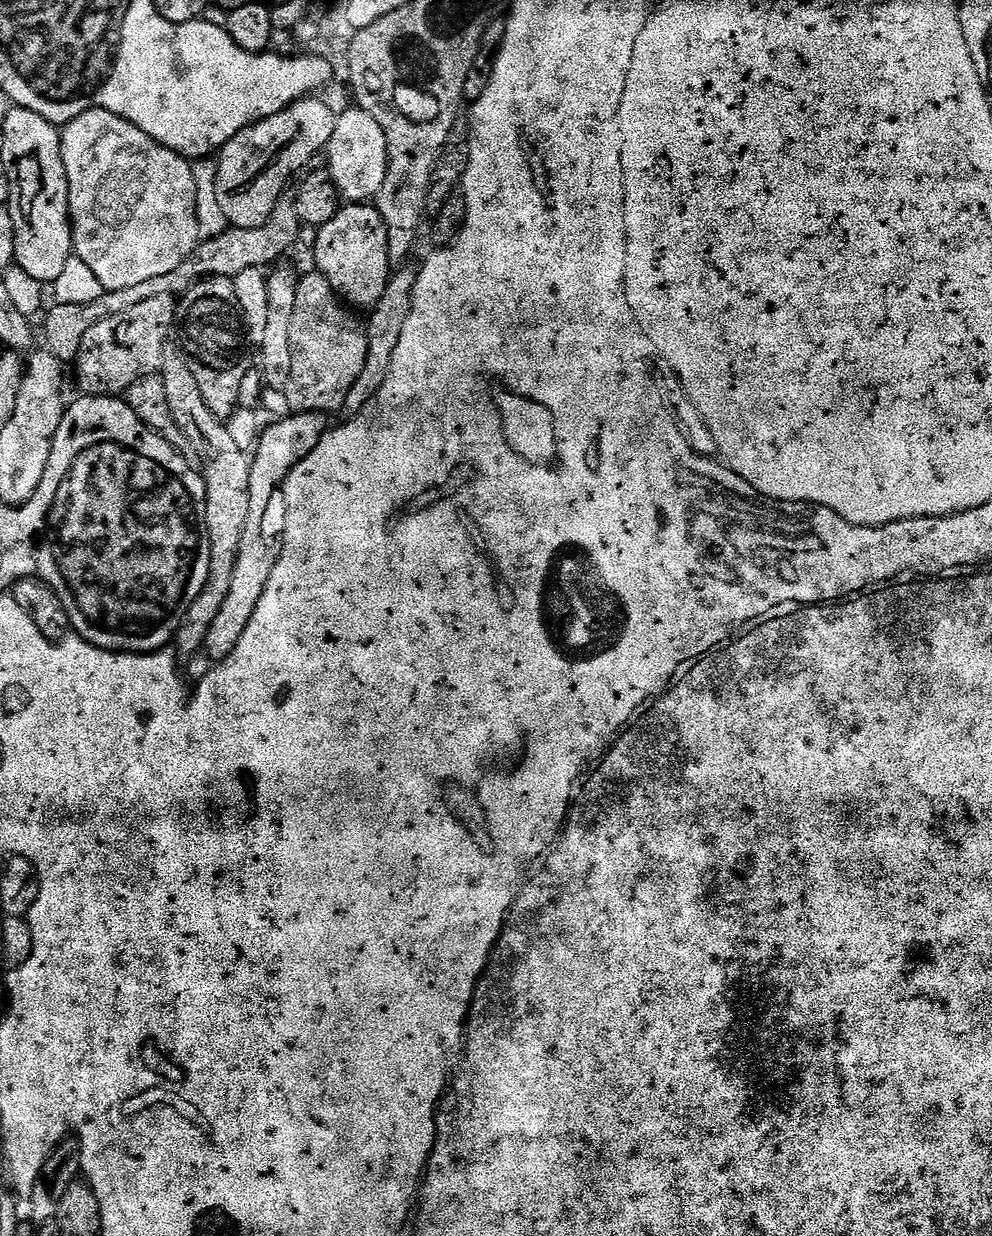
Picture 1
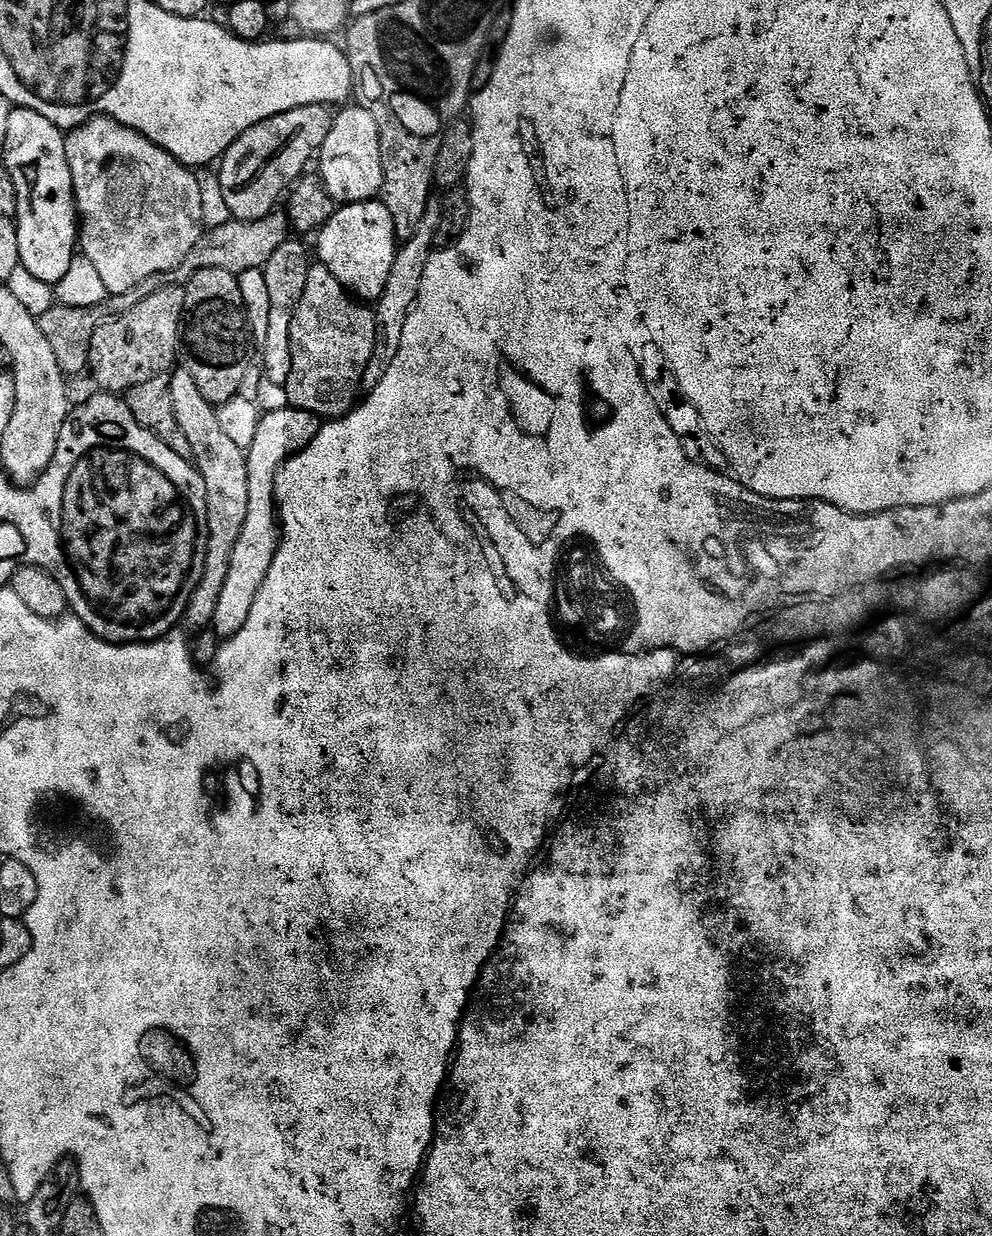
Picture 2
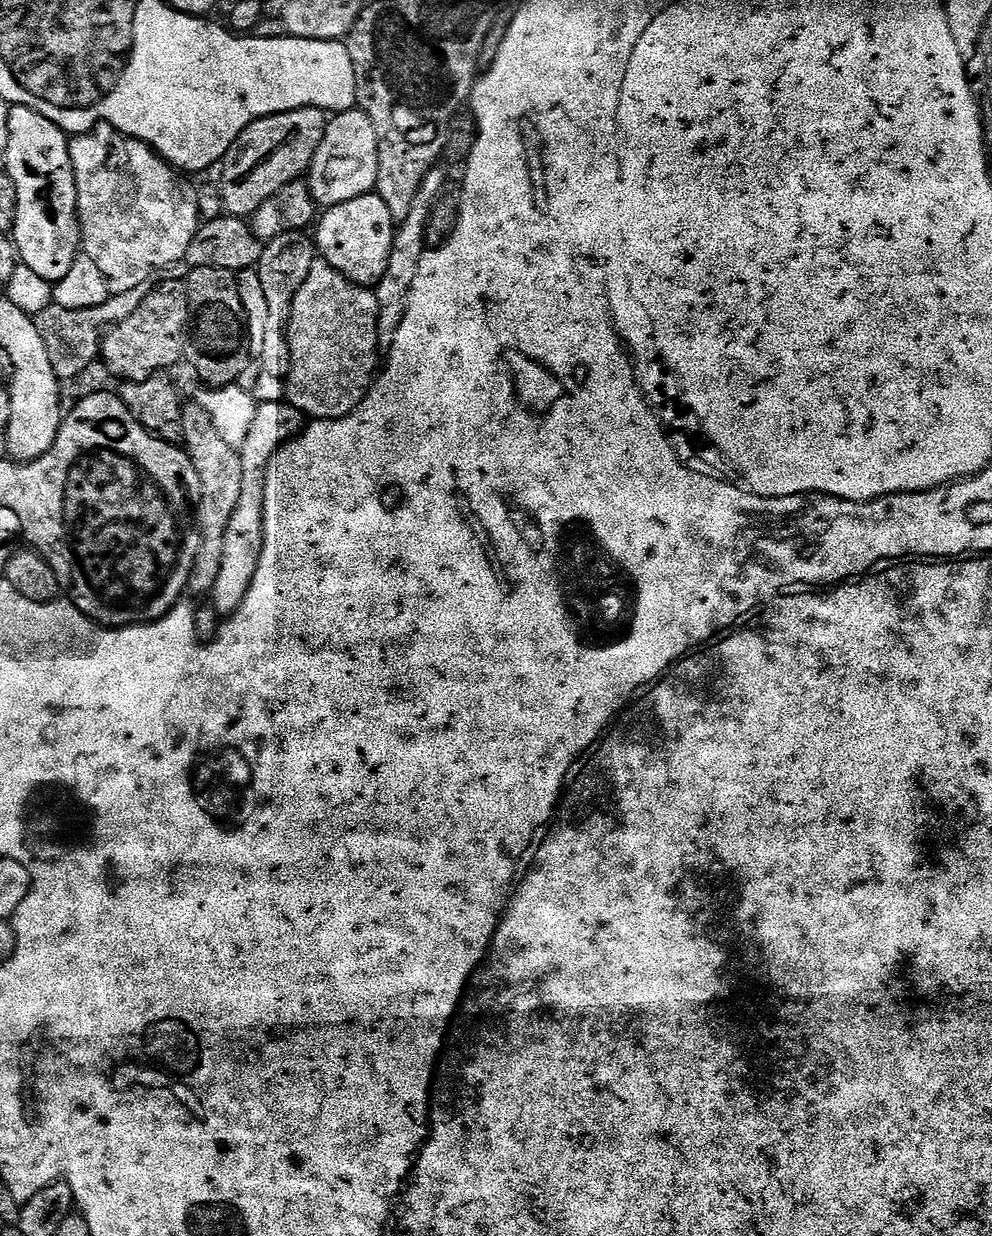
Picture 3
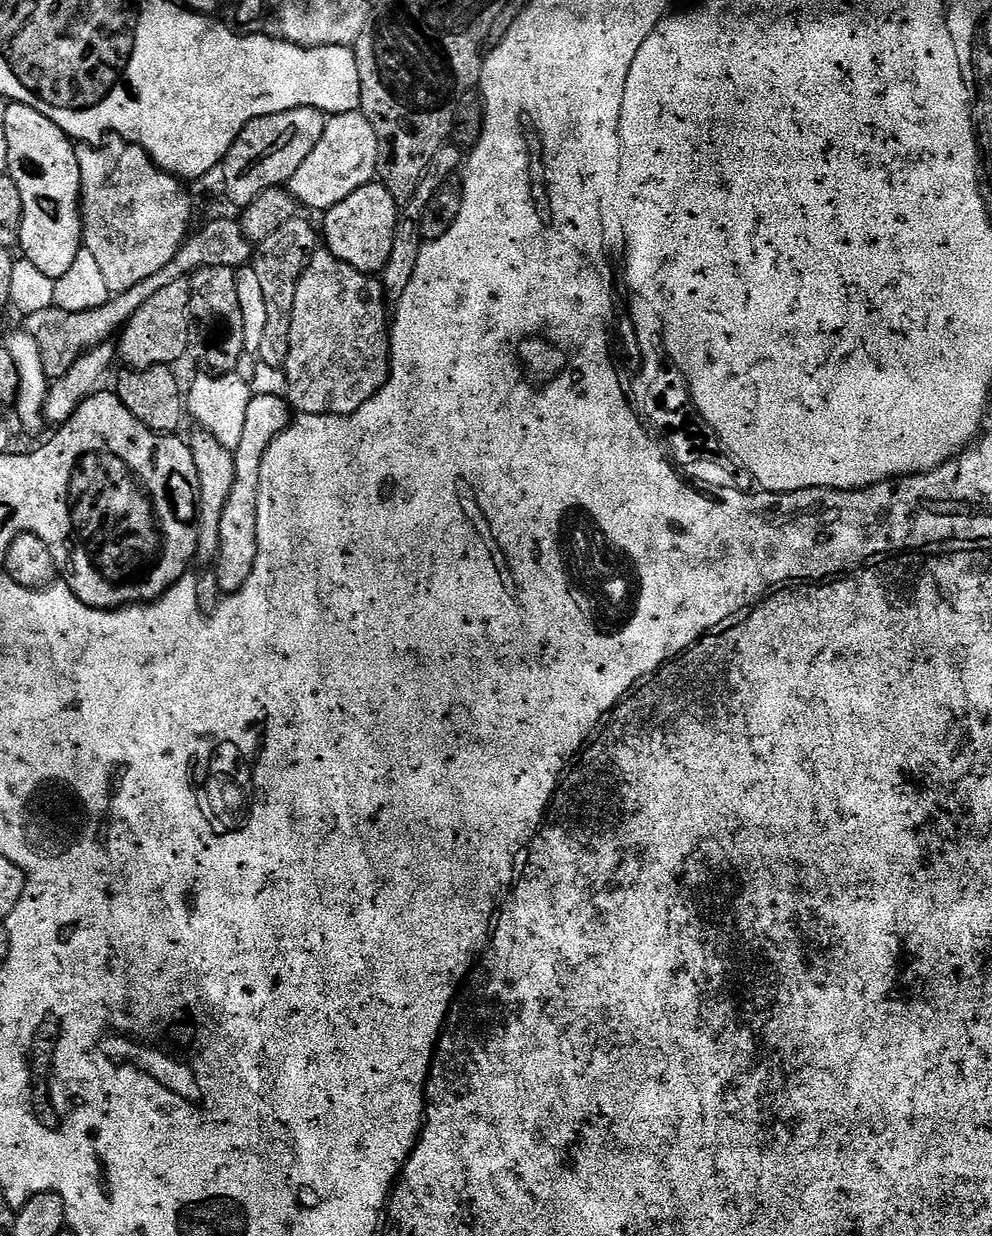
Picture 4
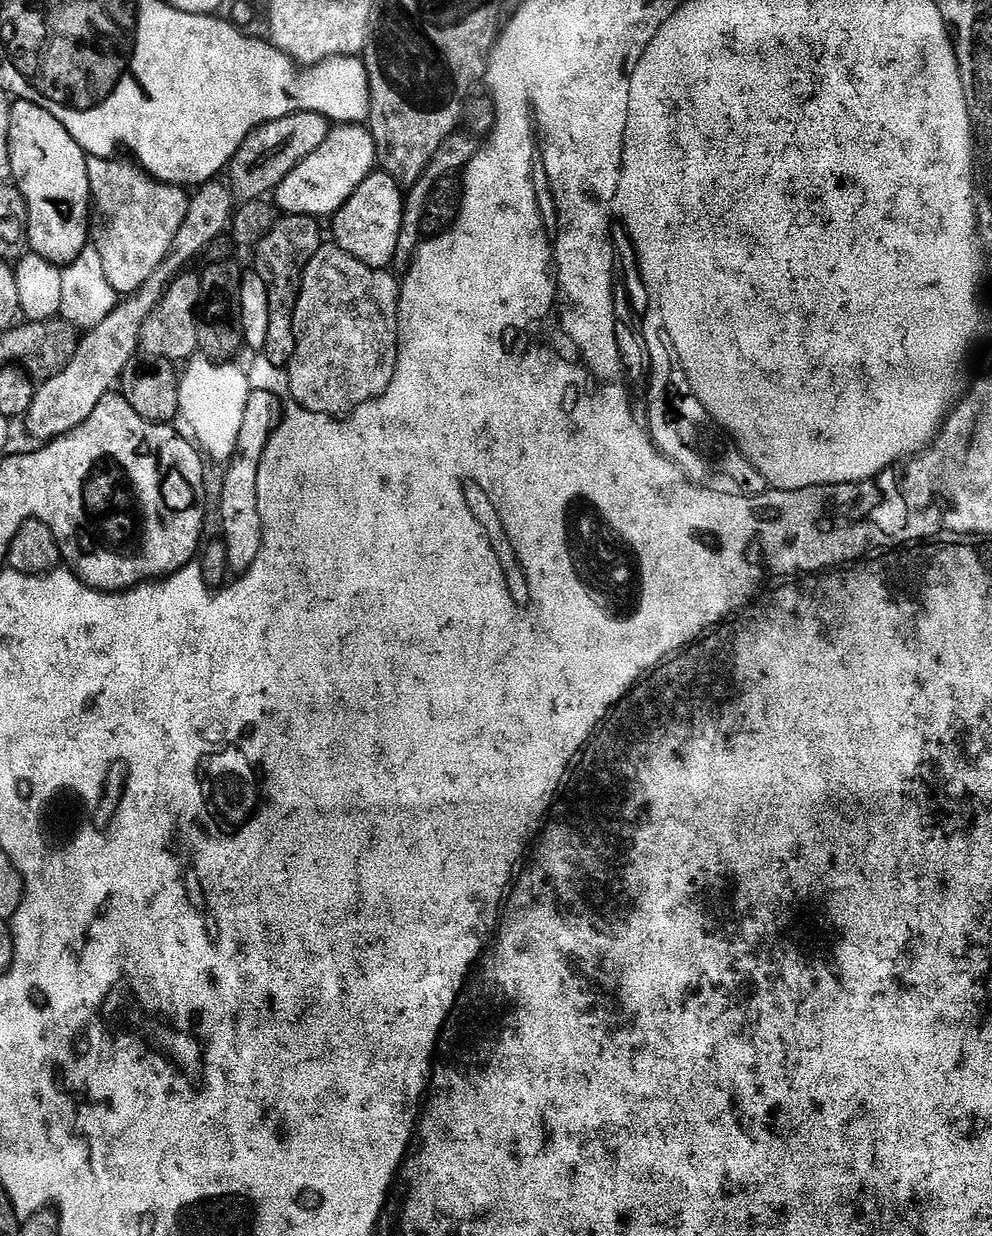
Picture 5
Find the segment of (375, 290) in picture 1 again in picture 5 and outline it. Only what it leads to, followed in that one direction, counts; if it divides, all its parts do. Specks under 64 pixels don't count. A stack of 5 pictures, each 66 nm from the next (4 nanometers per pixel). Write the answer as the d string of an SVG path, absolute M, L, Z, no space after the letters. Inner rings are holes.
M379 170L373 172L331 217L335 247L341 248L345 255L352 256L359 264L370 269L387 269L394 258L394 250L398 250L404 202L405 197L392 178Z

